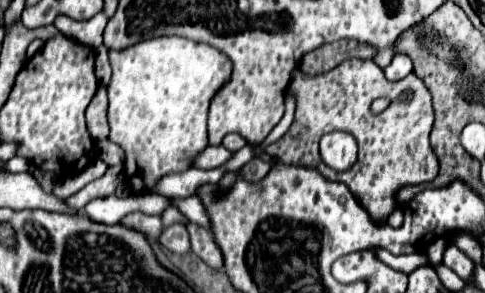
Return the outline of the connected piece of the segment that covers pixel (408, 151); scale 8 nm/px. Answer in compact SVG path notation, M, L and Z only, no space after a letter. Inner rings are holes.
M350 58L342 64L338 64L336 68L328 70L326 74L318 74L318 76L310 76L304 74L300 68L294 70L292 78L290 78L290 86L288 92L294 94L296 98L296 114L294 114L294 122L288 130L288 134L284 134L278 142L266 146L266 154L268 156L276 156L278 160L286 162L286 164L294 164L294 166L308 166L308 168L318 168L326 178L330 180L338 180L344 182L352 194L360 200L360 204L370 212L374 222L384 222L390 212L396 208L396 192L402 186L408 184L422 184L422 182L430 182L436 178L438 174L438 158L430 145L430 130L434 123L434 110L432 107L432 96L428 92L428 88L424 86L424 82L416 76L416 74L408 74L404 80L398 82L388 82L384 78L382 68L372 62L372 60L360 60L360 58ZM404 92L412 92L410 100L402 100L400 96ZM386 96L390 98L390 106L382 112L382 114L372 114L370 104L372 100ZM334 130L344 130L354 134L354 138L358 140L358 160L352 168L344 170L344 172L336 172L332 168L328 168L322 158L320 158L320 150L318 150L318 142L322 138L322 134L334 132Z

